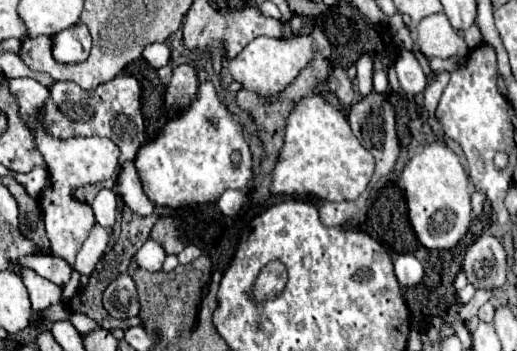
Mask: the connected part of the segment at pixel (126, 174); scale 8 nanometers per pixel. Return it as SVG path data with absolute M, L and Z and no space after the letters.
M134 162L124 164L124 172L120 172L118 182L114 186L114 192L122 196L122 200L130 206L130 210L138 216L152 216L154 214L154 204L146 198L138 172L134 170Z

